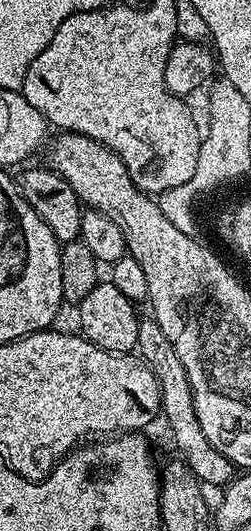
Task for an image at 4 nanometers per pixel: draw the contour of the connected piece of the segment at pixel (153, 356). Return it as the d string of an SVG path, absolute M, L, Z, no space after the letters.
M153 318L140 319L136 351L143 361L147 362L152 372L156 374L161 394L161 414L164 415L171 430L173 440L181 452L183 462L189 465L201 484L206 487L224 487L235 476L235 467L224 455L209 446L208 439L201 433L200 423L197 422L196 412L192 408L192 390L189 386L188 375L178 357L173 344L165 337L160 324Z

